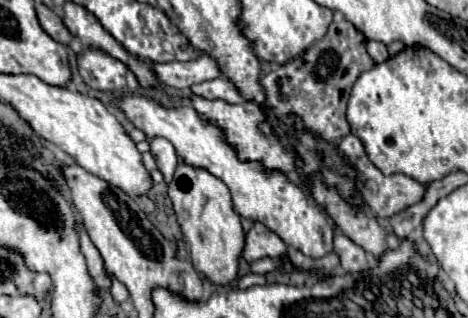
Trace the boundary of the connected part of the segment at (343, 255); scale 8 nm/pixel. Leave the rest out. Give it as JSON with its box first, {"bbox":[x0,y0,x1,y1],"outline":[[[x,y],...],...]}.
{"bbox":[334,234,370,272],"outline":[[[344,234],[334,236],[334,252],[340,256],[340,268],[344,272],[364,272],[370,270],[370,264],[366,260],[366,252],[354,244]]]}

